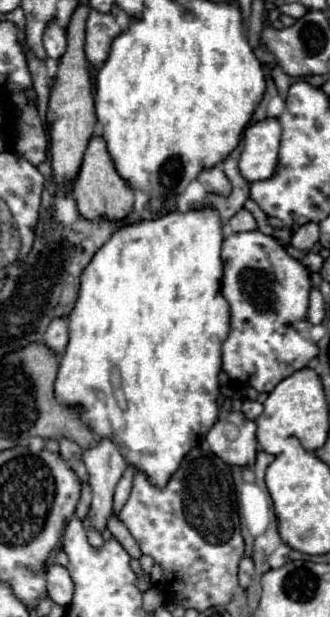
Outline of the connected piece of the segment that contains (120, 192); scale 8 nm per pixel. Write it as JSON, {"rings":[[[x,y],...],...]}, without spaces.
{"rings":[[[92,136],[88,148],[84,152],[84,162],[74,178],[74,198],[78,202],[78,212],[84,218],[98,220],[100,216],[106,218],[124,218],[132,210],[134,204],[134,190],[126,184],[126,180],[116,172],[114,162],[108,154],[106,142],[102,136]]]}

